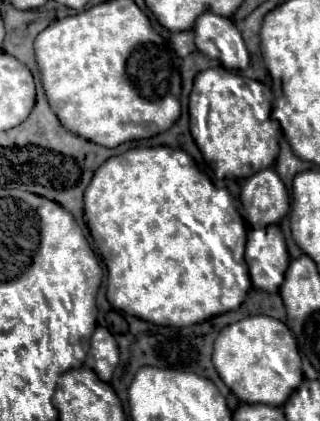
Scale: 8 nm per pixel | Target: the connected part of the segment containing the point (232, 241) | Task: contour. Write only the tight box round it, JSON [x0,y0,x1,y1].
[84,146,251,327]

